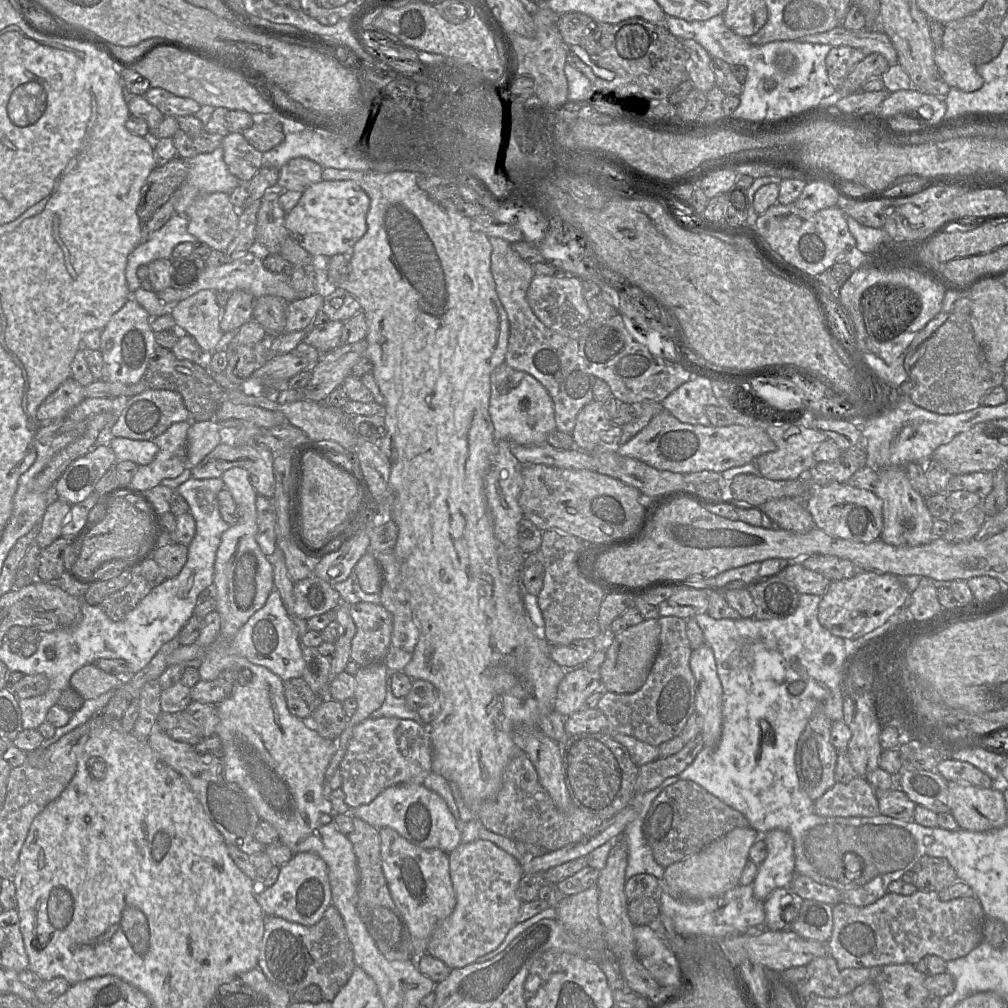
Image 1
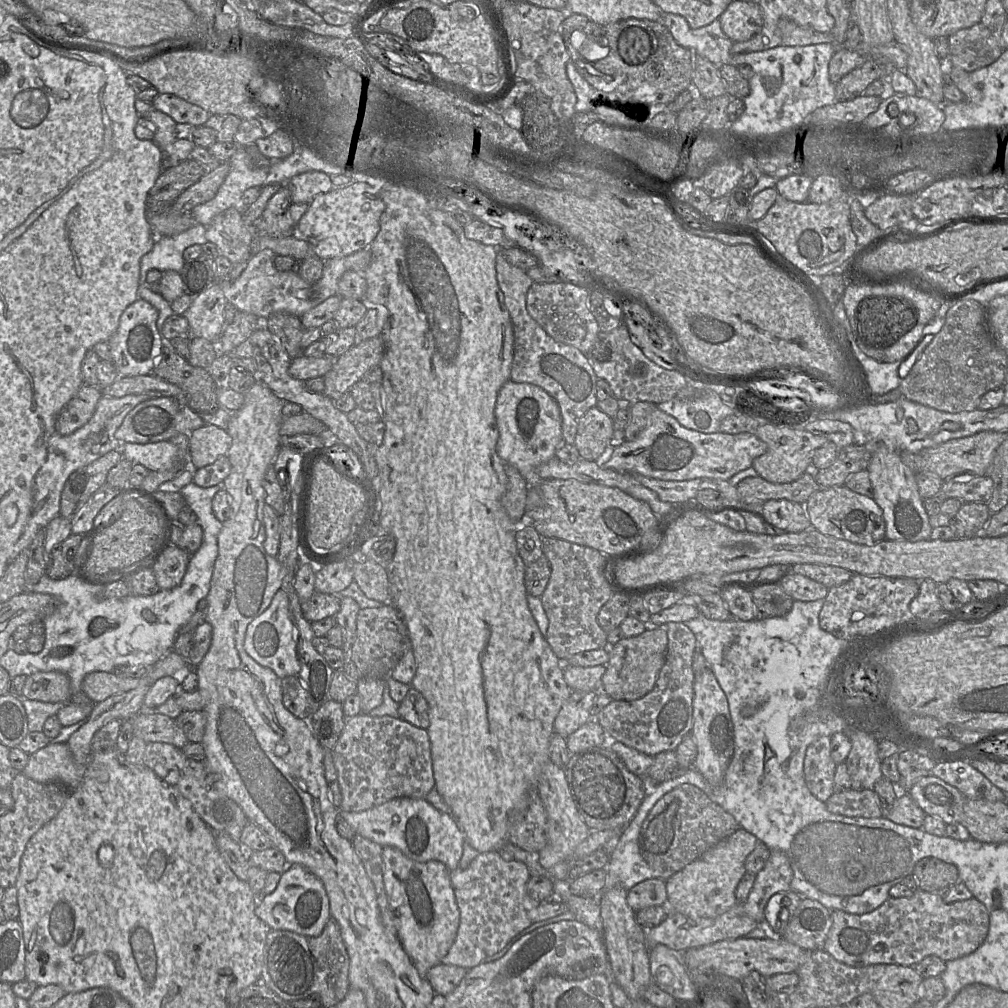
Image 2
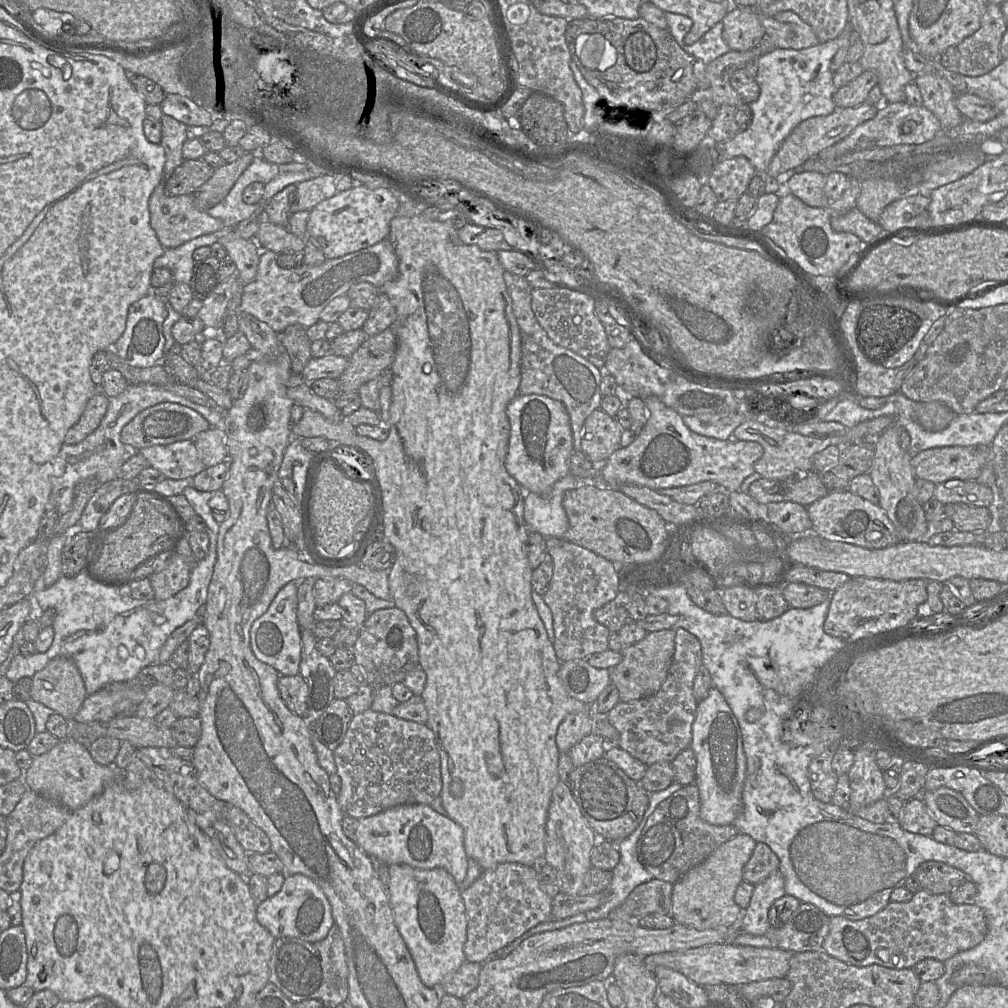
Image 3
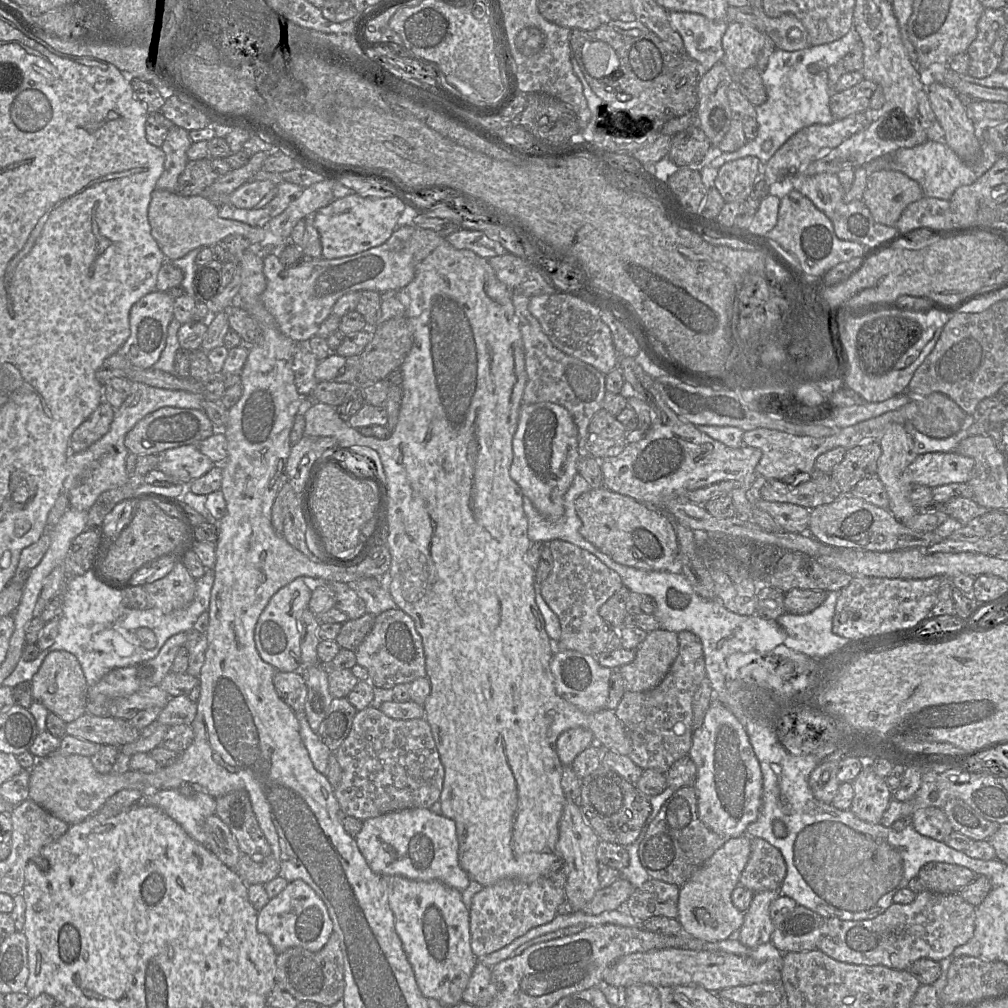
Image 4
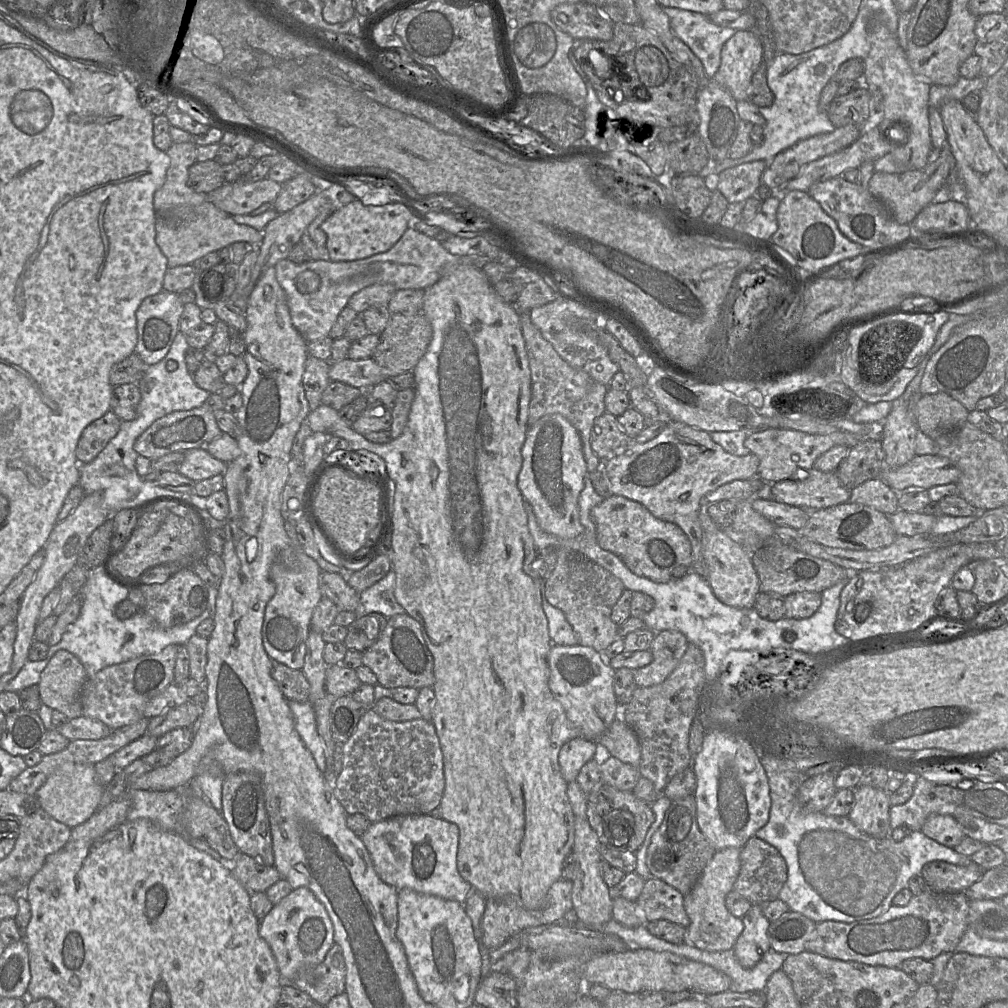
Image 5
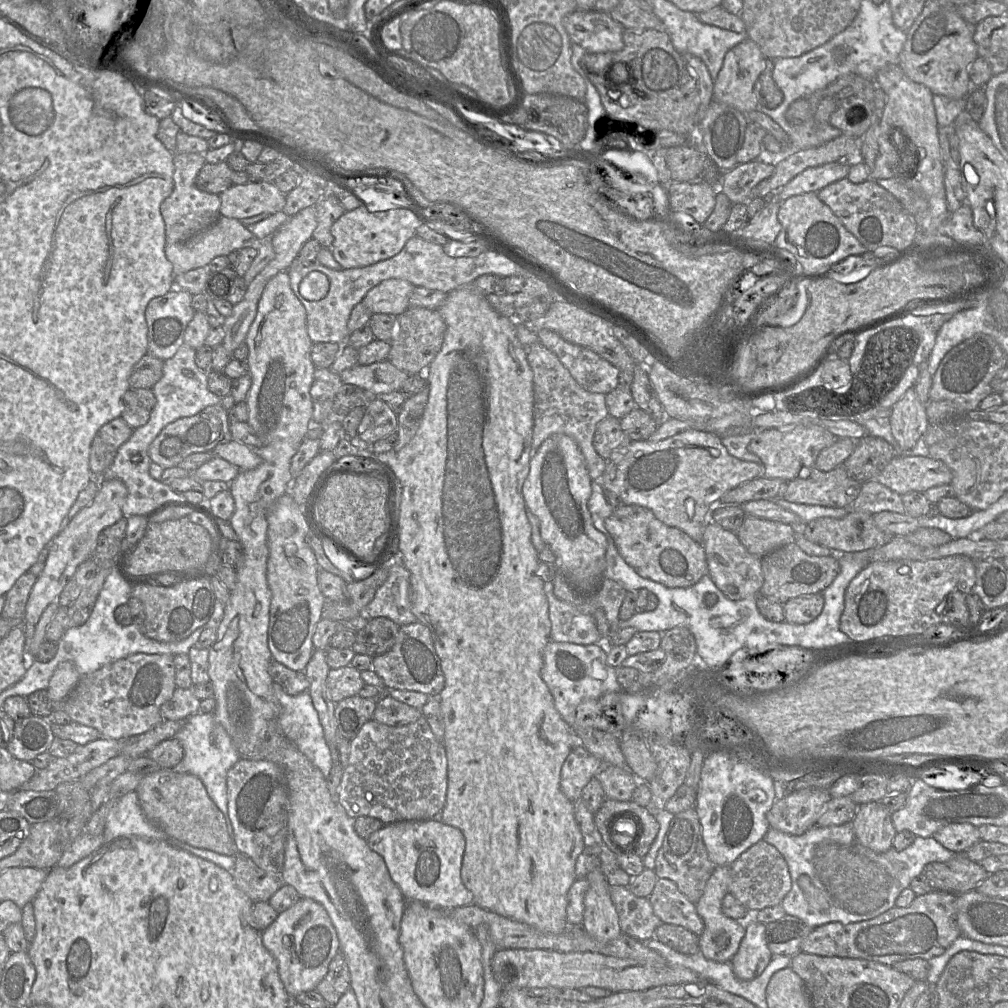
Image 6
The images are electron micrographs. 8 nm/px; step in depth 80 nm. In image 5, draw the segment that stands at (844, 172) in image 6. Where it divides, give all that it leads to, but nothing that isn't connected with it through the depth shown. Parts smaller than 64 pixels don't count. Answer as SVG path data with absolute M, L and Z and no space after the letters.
M872 123L866 129L861 130L861 135L858 139L847 148L824 156L803 166L799 173L787 182L786 191L801 190L807 192L811 185L815 183L841 176L848 169L858 169L863 163L867 161L876 161L884 155L890 153L893 147L901 147L905 144L904 138L907 136L907 132L903 129L903 127L894 127L891 130L889 128L887 132L889 131L891 131L891 140L889 139L889 134L887 138L884 138L880 132L879 126Z

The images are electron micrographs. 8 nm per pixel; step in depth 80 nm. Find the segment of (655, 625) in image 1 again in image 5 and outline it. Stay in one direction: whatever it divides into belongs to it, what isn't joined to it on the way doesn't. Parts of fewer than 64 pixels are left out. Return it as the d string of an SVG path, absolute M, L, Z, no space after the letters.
M676 630L655 633L649 648L653 659L650 664L632 669L638 687L650 687L662 683L676 668L688 646L684 634Z

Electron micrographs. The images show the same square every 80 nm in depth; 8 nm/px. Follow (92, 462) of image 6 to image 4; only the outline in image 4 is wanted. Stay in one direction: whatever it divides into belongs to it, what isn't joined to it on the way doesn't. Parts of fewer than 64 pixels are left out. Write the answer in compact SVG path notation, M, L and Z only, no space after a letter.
M107 401L101 402L97 409L82 422L70 438L71 453L79 453L101 439L111 427L115 409Z

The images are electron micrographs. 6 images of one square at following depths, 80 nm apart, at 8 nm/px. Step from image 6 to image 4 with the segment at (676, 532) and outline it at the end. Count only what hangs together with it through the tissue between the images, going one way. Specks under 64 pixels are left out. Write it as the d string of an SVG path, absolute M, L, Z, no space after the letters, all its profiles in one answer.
M604 486L581 494L575 501L575 509L581 520L581 535L615 562L647 571L676 569L675 522L665 513Z

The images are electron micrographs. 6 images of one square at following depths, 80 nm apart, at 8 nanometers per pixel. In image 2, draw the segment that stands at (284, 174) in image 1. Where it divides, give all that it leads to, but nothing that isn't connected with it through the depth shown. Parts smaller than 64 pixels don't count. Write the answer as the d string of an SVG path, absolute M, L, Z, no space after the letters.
M310 171L294 176L287 187L294 204L310 204L313 199L333 189L333 183L328 174L321 171Z

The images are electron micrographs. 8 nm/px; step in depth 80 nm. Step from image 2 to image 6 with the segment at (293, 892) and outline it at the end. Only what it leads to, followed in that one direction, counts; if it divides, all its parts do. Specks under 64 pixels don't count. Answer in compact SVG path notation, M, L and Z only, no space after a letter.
M305 897L279 913L275 921L262 931L261 938L277 961L280 980L291 998L314 991L326 976L329 963L340 951L337 932L328 913L321 904Z

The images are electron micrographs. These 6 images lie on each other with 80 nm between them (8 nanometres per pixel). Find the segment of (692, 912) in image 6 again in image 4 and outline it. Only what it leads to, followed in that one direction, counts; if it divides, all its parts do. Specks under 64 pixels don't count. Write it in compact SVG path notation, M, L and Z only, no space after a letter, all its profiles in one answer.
M650 878L635 889L625 903L633 918L645 920L653 916L678 917L679 886Z

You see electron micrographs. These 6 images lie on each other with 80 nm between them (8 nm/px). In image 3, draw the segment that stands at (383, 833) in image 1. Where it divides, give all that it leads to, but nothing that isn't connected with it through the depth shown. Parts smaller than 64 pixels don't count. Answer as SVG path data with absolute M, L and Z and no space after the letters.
M393 864L388 866L388 873L387 892L396 927L412 956L423 984L439 990L447 977L466 962L463 949L467 938L467 915L461 890L453 877L443 868L418 869L405 864Z

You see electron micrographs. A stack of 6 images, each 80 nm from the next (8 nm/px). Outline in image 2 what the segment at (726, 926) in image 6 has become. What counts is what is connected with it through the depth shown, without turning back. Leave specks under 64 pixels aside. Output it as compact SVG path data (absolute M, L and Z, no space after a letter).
M743 828L720 841L698 859L673 874L666 881L667 903L671 911L690 918L714 918L737 904L737 885L746 873L745 860L754 850L758 839Z

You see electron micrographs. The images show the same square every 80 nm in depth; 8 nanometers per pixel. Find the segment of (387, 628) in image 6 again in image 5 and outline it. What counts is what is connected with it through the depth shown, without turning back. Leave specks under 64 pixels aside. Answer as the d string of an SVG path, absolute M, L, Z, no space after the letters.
M359 613L359 618L347 627L344 645L349 650L363 653L371 647L387 625L387 618L379 613Z

